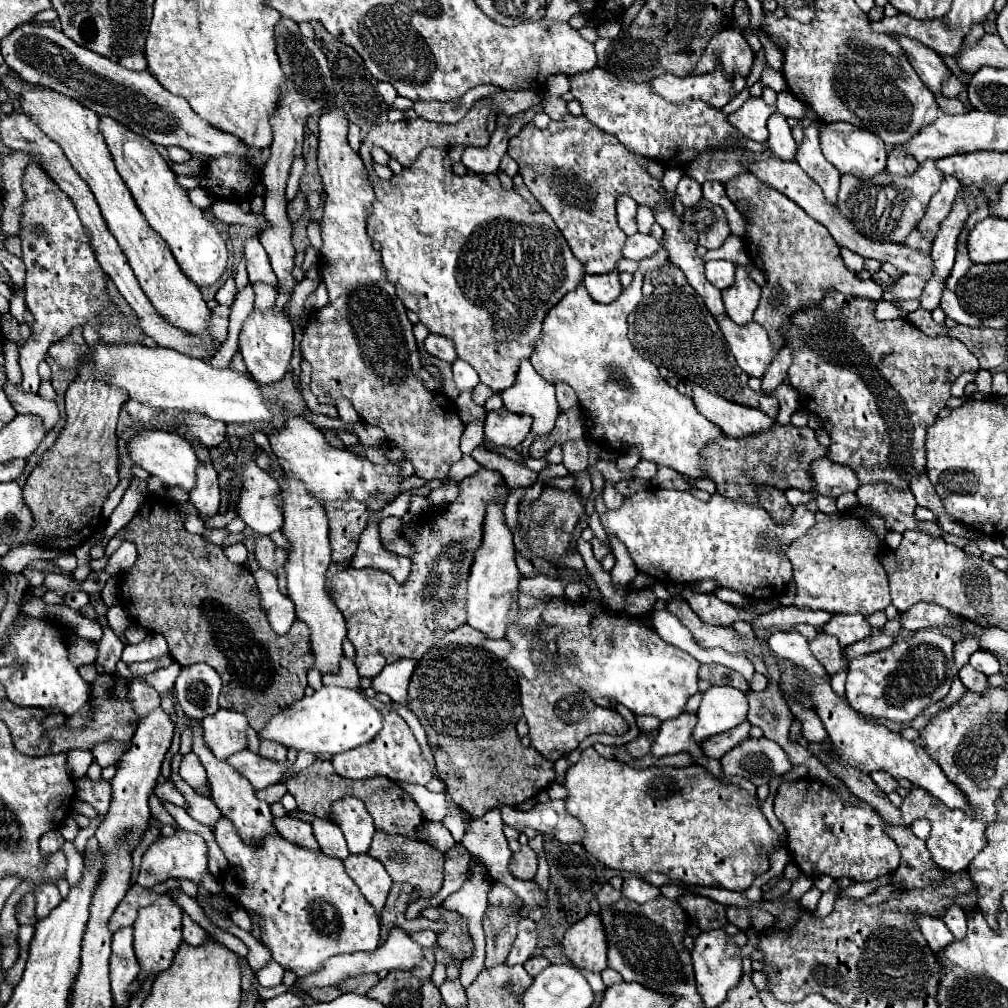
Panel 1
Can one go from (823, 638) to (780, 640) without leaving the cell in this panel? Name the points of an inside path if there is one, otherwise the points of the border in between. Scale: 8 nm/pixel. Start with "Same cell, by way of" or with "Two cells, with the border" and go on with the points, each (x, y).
Two cells, with the border (808, 642), (810, 651), (813, 653), (813, 656), (826, 668), (826, 671), (828, 673)

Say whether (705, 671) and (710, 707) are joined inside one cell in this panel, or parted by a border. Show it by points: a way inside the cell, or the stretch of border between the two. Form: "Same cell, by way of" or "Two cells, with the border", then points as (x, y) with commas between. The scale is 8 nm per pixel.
Two cells, with the border (703, 693), (709, 690), (709, 688), (715, 686), (732, 686), (733, 688), (736, 688), (737, 690), (746, 693)

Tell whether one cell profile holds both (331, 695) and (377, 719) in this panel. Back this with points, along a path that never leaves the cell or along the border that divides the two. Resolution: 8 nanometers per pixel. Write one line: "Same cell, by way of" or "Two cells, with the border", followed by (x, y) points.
Same cell, by way of (349, 720)

